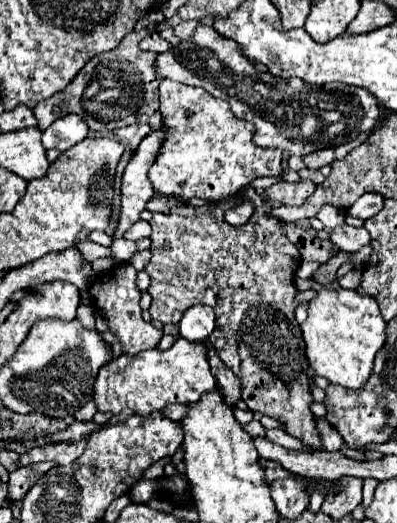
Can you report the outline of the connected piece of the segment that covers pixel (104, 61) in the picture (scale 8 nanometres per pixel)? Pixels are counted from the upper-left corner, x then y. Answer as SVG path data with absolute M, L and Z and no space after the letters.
M131 31L115 51L99 53L95 59L87 61L79 75L63 91L59 91L59 95L37 103L33 109L39 121L37 127L43 131L55 119L77 113L89 125L91 133L109 133L133 123L145 123L153 131L159 131L163 127L163 117L159 111L159 83L163 77L155 67L157 55L139 49L141 39L143 31Z

